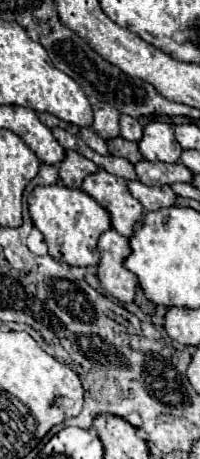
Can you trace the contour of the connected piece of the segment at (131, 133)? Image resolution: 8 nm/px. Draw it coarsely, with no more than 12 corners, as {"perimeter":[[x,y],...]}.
{"perimeter":[[120,117],[120,135],[138,143],[142,125],[138,119]]}

